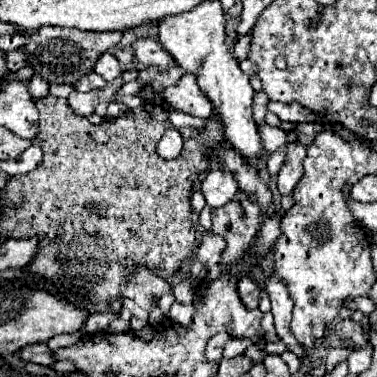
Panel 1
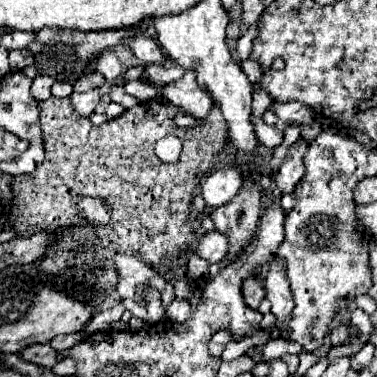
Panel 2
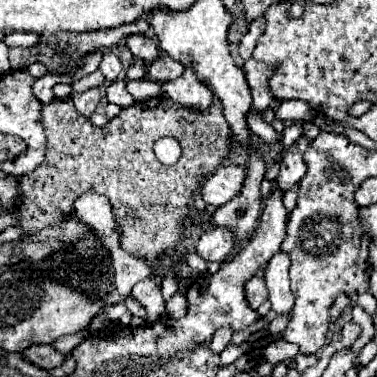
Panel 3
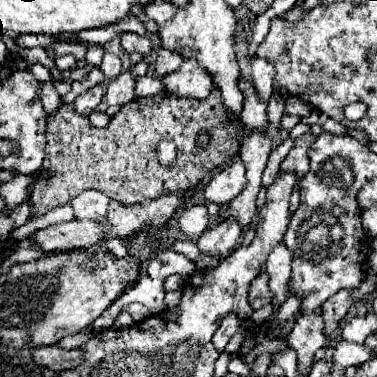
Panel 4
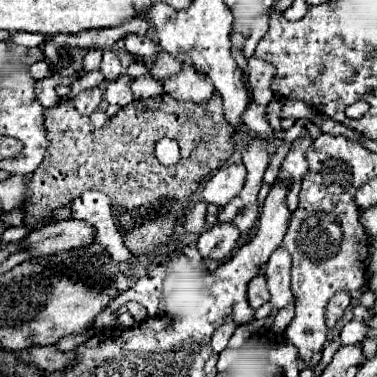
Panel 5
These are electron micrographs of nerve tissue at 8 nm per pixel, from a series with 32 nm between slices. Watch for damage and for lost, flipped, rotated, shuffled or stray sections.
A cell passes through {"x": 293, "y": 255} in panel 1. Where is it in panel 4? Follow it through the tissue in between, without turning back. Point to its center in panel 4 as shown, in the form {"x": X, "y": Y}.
{"x": 329, "y": 246}

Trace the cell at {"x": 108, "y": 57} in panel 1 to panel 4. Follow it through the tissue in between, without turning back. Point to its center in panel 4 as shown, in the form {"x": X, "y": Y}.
{"x": 111, "y": 68}

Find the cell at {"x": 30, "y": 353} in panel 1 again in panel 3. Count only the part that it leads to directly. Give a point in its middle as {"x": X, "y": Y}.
{"x": 45, "y": 357}

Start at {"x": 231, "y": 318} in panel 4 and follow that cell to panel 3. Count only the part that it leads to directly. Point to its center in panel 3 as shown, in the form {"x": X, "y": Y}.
{"x": 221, "y": 340}

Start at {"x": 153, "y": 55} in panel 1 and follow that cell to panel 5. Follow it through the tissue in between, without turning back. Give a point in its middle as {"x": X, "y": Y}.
{"x": 136, "y": 45}

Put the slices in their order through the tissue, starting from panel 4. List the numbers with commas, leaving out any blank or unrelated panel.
4, 5, 3, 2, 1

